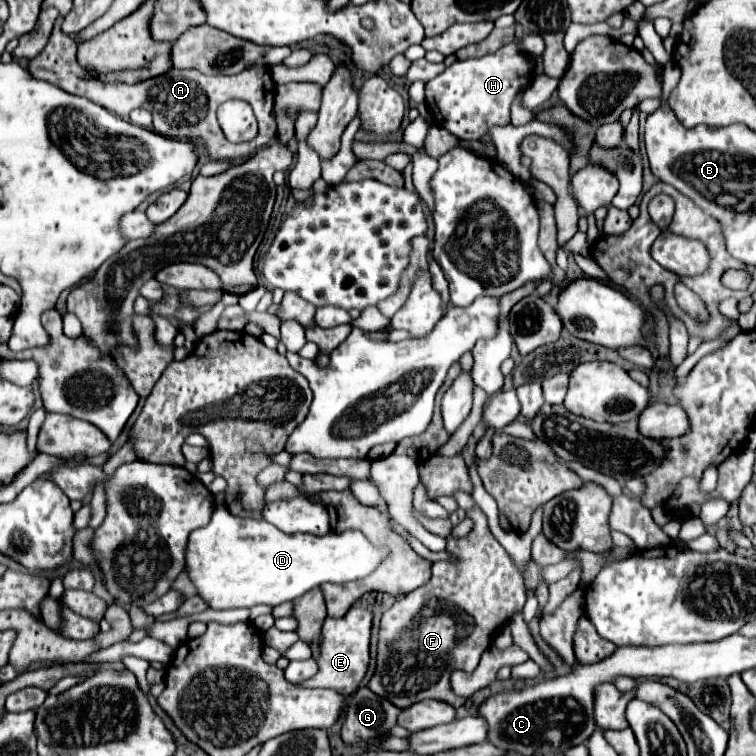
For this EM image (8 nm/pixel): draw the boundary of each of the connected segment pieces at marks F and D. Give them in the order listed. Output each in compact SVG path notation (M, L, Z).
M475 504L473 510L467 512L467 516L473 520L473 530L457 540L449 538L452 531L450 520L429 520L413 510L414 517L431 533L447 540L447 552L453 556L453 560L441 560L433 564L433 574L427 584L421 588L403 594L395 600L395 604L383 614L381 618L381 630L379 630L379 654L377 654L377 670L373 678L369 680L369 688L387 700L391 700L397 708L407 708L419 700L425 700L427 692L447 692L447 702L459 708L465 698L453 696L449 690L449 674L457 670L475 670L479 664L481 654L491 646L491 640L497 632L497 628L505 626L513 612L521 610L527 596L525 596L525 584L519 570L515 570L515 562L511 562L511 556L499 542L493 538L487 526L487 516L479 510Z
M219 502L213 506L211 520L205 528L197 528L189 534L187 544L187 570L191 580L197 586L199 596L209 604L209 608L225 610L225 608L251 608L257 604L279 606L287 600L295 600L305 592L331 582L343 584L365 578L371 574L383 558L387 558L391 550L387 546L373 546L363 532L359 530L345 530L345 532L329 532L325 536L313 534L285 534L277 530L273 524L265 520L251 520L251 518L235 518L227 512L227 508Z

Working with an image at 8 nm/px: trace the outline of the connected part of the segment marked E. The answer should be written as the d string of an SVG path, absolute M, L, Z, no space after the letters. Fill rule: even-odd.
M351 606L349 612L343 618L325 618L323 624L323 636L319 642L319 672L309 678L303 680L297 686L305 686L311 688L311 684L315 688L333 688L337 692L343 692L347 696L351 696L361 680L365 678L367 666L369 666L369 642L371 642L371 626L373 626L373 610L371 608L361 608L361 606Z

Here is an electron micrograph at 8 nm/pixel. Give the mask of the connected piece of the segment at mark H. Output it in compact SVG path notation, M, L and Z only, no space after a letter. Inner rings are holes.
M515 36L513 42L505 44L499 48L495 54L487 54L481 58L469 58L469 60L457 60L449 68L445 68L439 76L431 78L425 84L425 94L427 94L427 108L437 126L443 126L447 132L461 140L479 140L491 126L495 124L509 124L509 108L517 94L527 90L527 86L533 80L533 64L529 54L523 52L521 48L521 38Z

